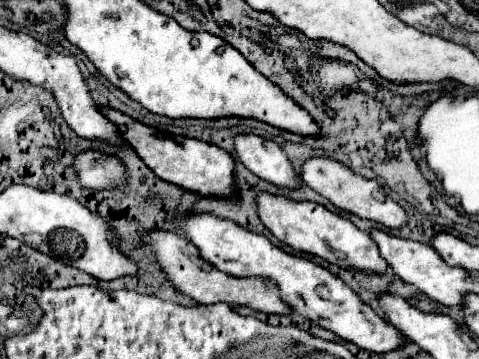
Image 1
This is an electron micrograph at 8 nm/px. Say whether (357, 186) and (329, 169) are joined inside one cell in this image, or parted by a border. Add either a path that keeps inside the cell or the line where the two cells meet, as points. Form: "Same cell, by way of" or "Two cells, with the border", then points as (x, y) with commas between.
Same cell, by way of (343, 176)

